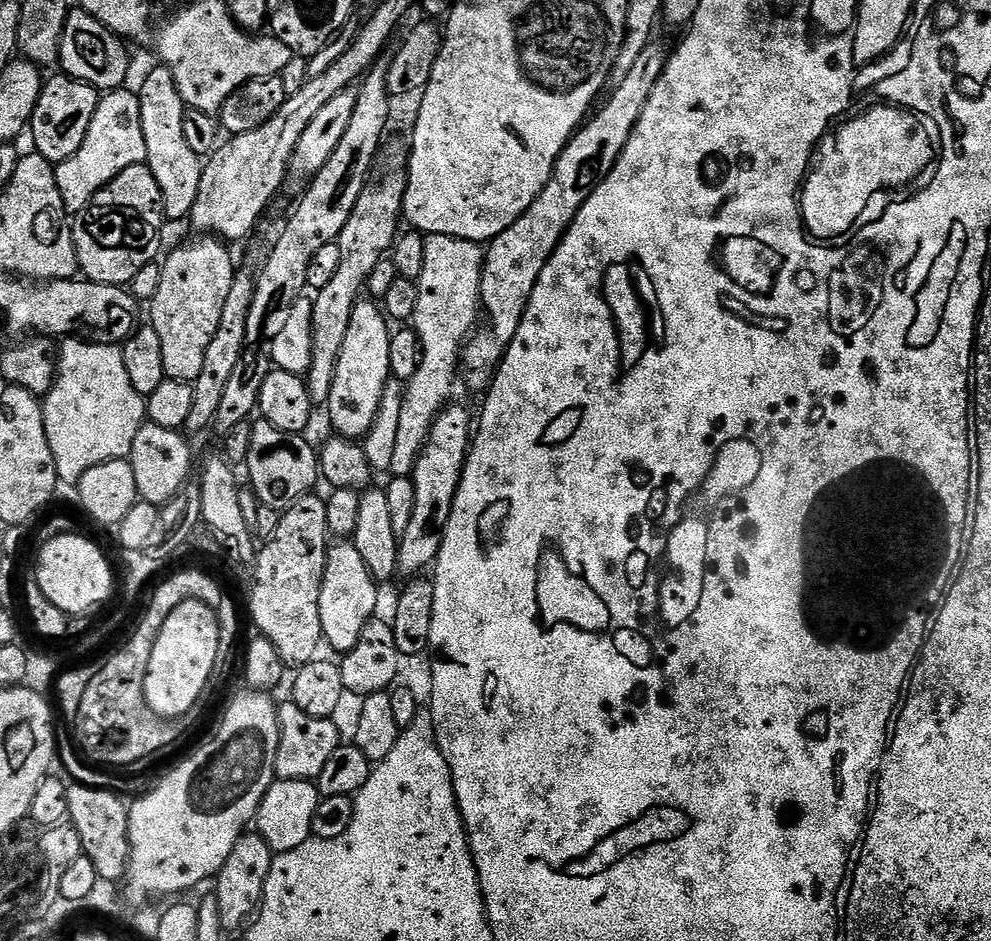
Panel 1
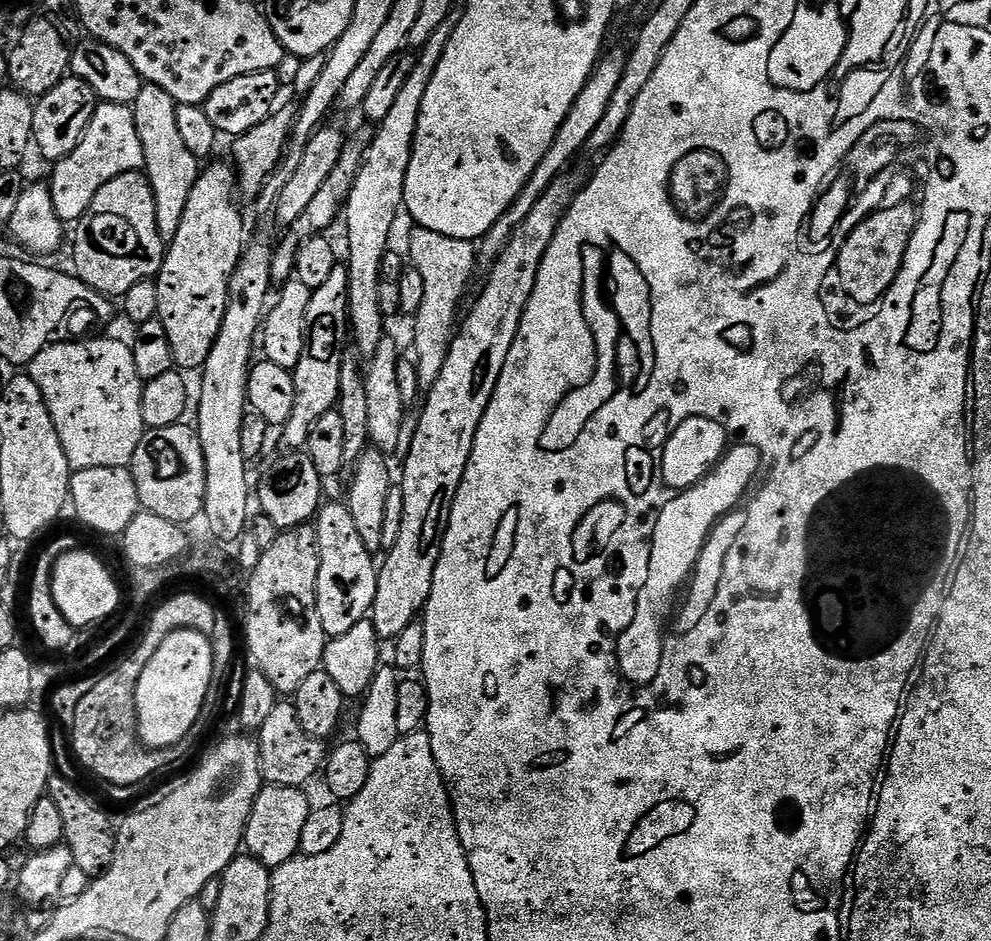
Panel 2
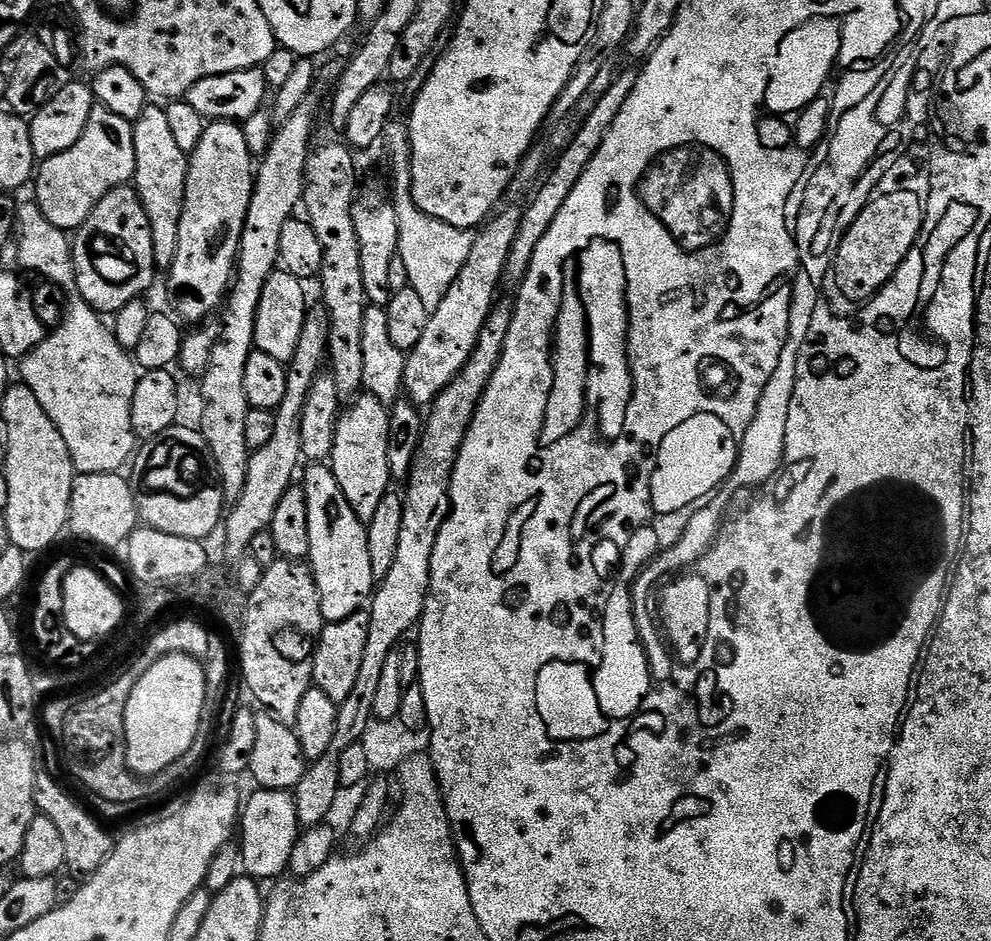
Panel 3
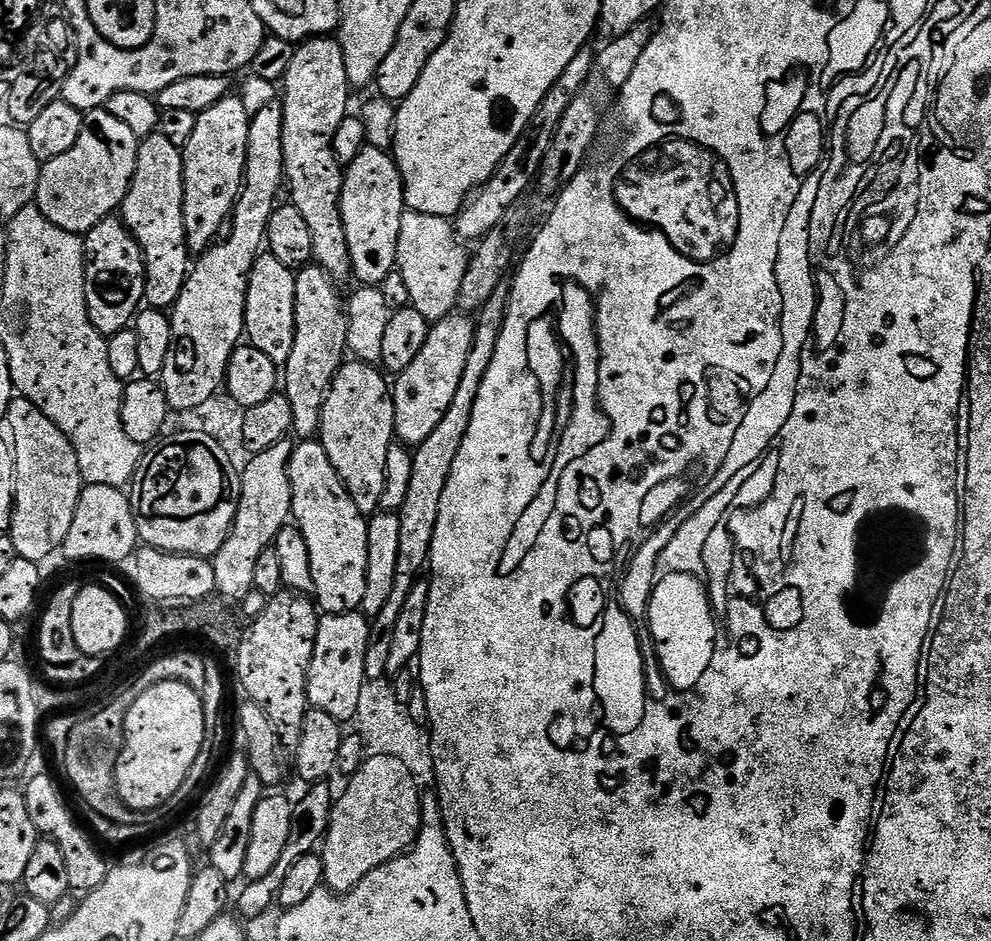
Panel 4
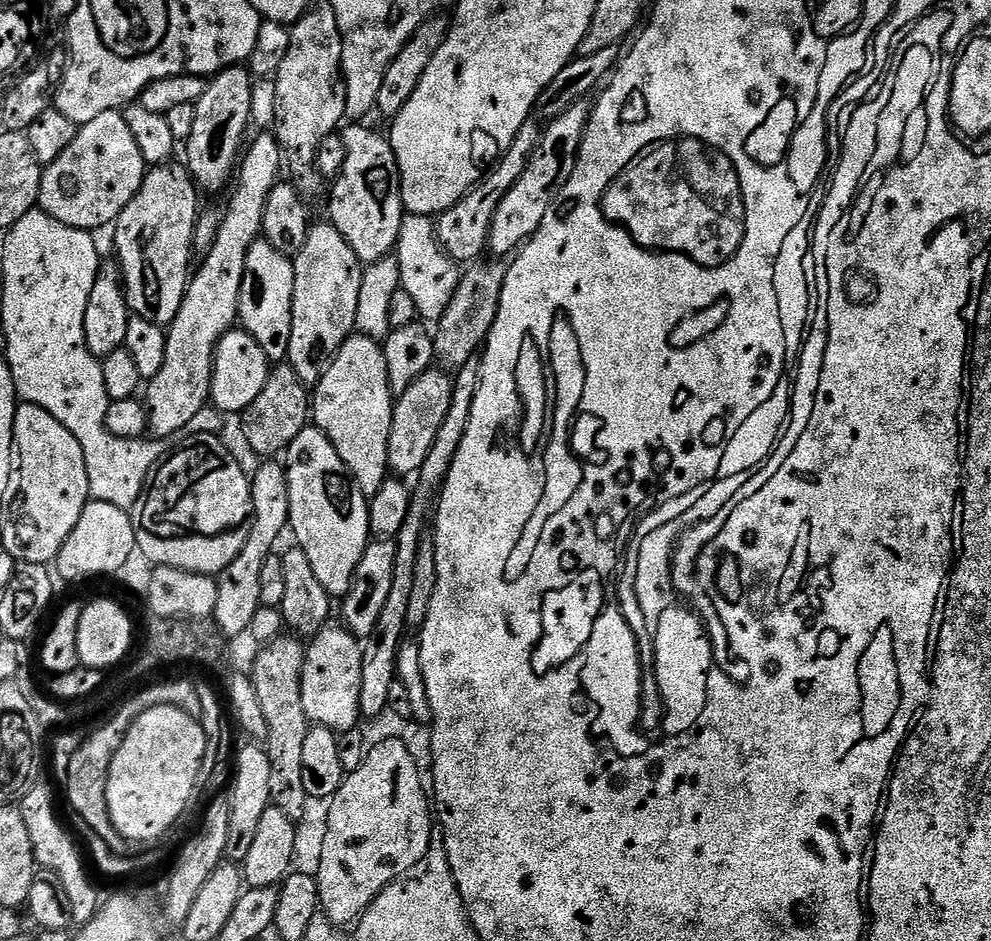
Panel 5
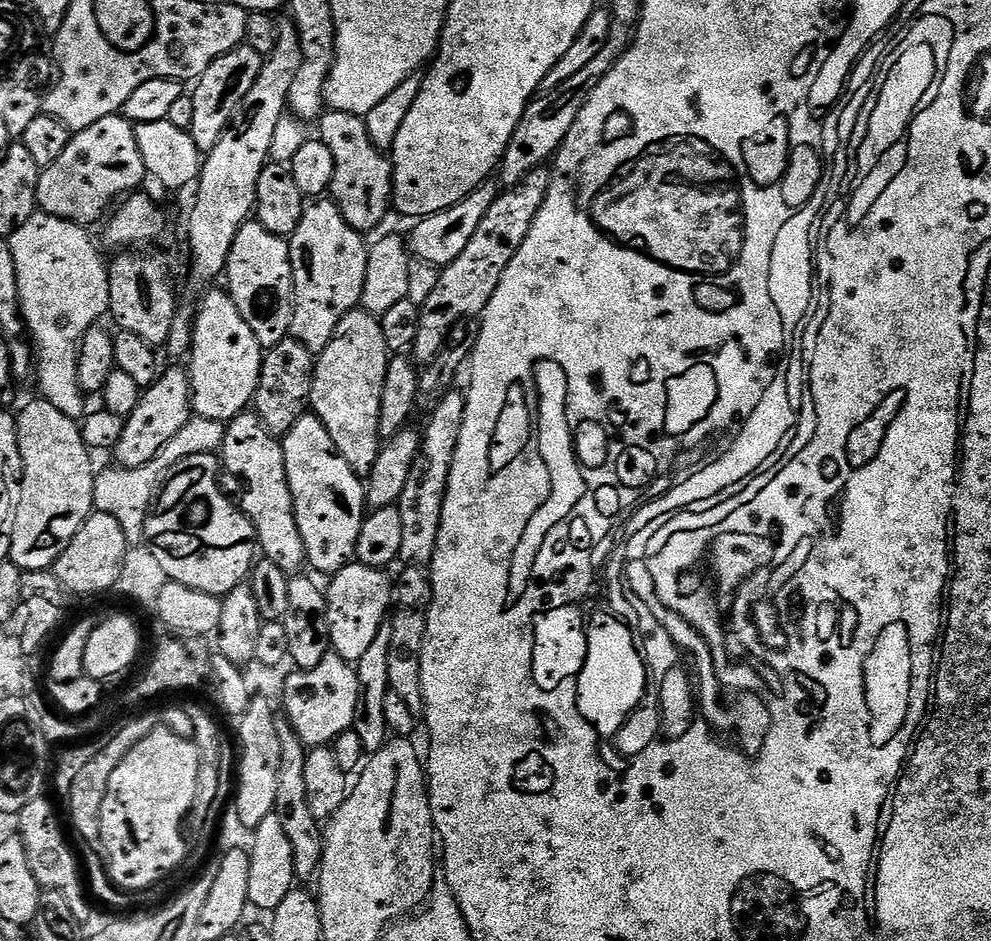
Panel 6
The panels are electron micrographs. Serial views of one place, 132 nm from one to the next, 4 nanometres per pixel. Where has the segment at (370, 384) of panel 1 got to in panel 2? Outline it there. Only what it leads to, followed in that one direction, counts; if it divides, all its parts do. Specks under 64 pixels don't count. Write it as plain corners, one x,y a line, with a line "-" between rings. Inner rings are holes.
454,10
446,14
446,19
435,28
434,34
430,34
430,38
426,38
424,45
415,53
414,70
410,70
410,78
406,78
397,100
394,101
394,107
386,113
386,118
382,118
375,125
376,133
373,134
372,141
367,141
358,178
354,178
348,203
342,209
342,225
344,224
345,230
348,231
346,267
350,336
353,341
356,339
355,351
364,358
370,358
376,353
376,347
380,345
385,335
386,317
379,309
378,302
380,267
382,258
390,251
388,239
392,236
396,215
401,215
404,206
406,170
410,170
412,143
416,137
422,98
426,98
430,78
434,78
434,70
438,70
438,62
442,62
442,54
446,54
446,46
450,46
450,38
454,38
454,30
458,30
459,21
459,11

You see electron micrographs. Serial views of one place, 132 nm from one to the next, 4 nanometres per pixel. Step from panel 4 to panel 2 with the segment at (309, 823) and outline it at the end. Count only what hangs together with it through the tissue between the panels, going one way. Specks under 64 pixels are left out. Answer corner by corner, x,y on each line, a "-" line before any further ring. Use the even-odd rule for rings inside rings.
573,167
571,170
565,171
564,175
558,177
556,181
546,190
546,194
542,194
542,198
538,198
538,203
534,205
534,210
530,210
530,214
526,214
526,218
519,226
514,230
514,234
510,234
510,238
506,242
506,246
500,252
500,256
497,260
493,260
490,265
490,271
492,273
488,276
488,281
484,284
484,289
480,292
480,297
472,304
472,309
468,312
468,317
463,317
462,323
459,325
458,331
452,337
452,343
446,354
446,362
442,366
442,370
438,374
438,378
434,382
434,386
427,389
426,395
423,397
424,409
418,412
418,419
416,421
416,429
414,430
414,438
410,442
410,450
402,458
402,464
404,464
404,473
398,476
398,485
402,490
402,522
401,530
398,531
398,538
392,548
387,549
386,557
379,565
376,573
376,593
374,594
374,602
372,603
372,610
370,613
370,619
374,630
380,635
381,641
392,642
396,637
402,634
402,630
406,630
406,626
417,623
418,617
424,611
424,605
427,604
430,598
430,590
432,589
432,583
434,582
434,570
436,569
436,563
440,557
440,544
444,540
444,530
448,527
448,509
452,507
452,499
456,497
456,491
458,486
464,481
464,471
468,465
468,459
472,453
472,447
474,446
474,438
478,434
478,426
482,422
482,418
486,414
486,406
490,402
490,398
494,394
494,386
498,386
498,378
502,374
502,366
506,366
506,354
510,354
510,346
514,346
514,338
518,334
518,326
520,325
520,319
522,314
526,310
526,306
530,302
530,294
534,290
534,282
536,281
536,275
540,269
540,263
542,258
546,254
546,250
550,246
550,242
554,238
554,234
558,230
558,226
562,222
562,218
570,210
570,206
574,202
574,198
578,193
584,189
584,185
588,183
590,179
589,169

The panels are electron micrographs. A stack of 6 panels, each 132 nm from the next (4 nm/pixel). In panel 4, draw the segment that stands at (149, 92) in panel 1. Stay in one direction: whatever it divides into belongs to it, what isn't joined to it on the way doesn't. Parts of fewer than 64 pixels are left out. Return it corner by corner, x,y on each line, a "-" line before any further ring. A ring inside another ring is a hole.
159,130
143,137
139,145
134,178
130,182
130,190
122,205
122,219
124,225
132,231
132,236
140,244
144,255
145,301
151,307
168,310
176,303
178,294
182,294
182,286
190,271
190,249
184,225
184,153

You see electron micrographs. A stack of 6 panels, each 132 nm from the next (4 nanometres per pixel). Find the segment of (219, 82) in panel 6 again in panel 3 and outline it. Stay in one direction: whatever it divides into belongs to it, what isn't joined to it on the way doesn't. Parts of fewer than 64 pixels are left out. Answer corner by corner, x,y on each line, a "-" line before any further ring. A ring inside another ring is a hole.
231,120
209,123
202,142
188,157
186,198
182,222
178,222
178,254
174,254
174,262
166,272
169,286
176,291
175,315
188,326
207,321
204,319
223,305
234,279
254,179
252,148
240,128

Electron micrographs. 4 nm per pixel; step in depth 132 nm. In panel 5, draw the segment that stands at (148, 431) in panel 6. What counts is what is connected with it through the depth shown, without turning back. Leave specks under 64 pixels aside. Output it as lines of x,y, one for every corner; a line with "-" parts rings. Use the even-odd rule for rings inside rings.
268,131
254,136
239,161
238,175
231,189
232,198
228,210
223,211
218,234
210,250
203,255
200,269
198,264
191,273
182,306
172,323
167,325
166,358
162,362
162,370
147,381
146,403
151,435
179,437
185,426
194,419
194,414
209,407
216,347
227,332
237,327
242,278
246,274
246,254
250,246
261,239
266,200
270,198
270,190
274,190
274,186
282,180
282,153
275,135

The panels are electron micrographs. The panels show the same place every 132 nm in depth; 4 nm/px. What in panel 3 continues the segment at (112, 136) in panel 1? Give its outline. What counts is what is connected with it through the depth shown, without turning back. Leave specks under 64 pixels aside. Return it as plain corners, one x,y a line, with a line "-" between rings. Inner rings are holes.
97,106
90,114
90,122
86,122
86,130
82,130
82,138
78,138
70,150
62,150
62,154
39,161
34,173
34,203
49,222
67,233
81,228
94,206
98,206
110,190
125,187
135,177
132,125
133,121

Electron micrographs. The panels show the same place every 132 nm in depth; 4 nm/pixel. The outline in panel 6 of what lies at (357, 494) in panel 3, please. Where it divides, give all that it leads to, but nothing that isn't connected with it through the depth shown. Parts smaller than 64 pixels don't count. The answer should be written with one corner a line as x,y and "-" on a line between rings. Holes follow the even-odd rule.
357,310
346,314
338,322
336,337
315,357
316,369
312,375
311,411
326,426
326,434
334,438
336,452
346,458
346,466
354,474
366,478
378,462
382,447
380,438
380,411
382,386
390,353
386,338
382,338
379,319
369,312

